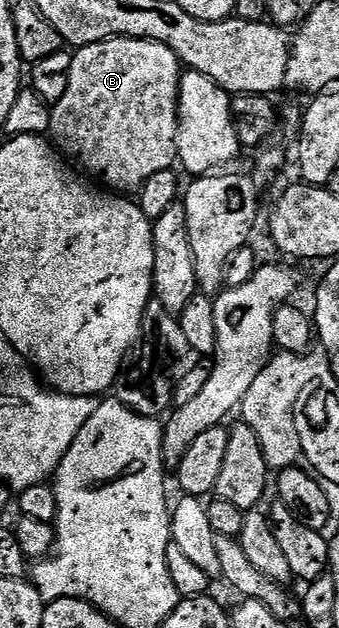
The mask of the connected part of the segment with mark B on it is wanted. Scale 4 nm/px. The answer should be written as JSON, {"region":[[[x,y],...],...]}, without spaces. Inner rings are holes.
{"region":[[[111,37],[107,41],[82,45],[73,53],[71,80],[67,83],[67,91],[63,94],[63,99],[59,99],[57,104],[52,106],[48,136],[51,138],[52,144],[66,158],[72,159],[82,170],[85,168],[87,172],[94,173],[102,181],[102,183],[100,182],[102,186],[113,191],[140,190],[141,185],[147,183],[147,179],[151,179],[151,175],[174,168],[177,161],[177,136],[179,135],[177,100],[181,95],[182,74],[183,66],[181,60],[175,55],[175,51],[171,51],[171,47],[158,41],[149,41],[146,37]]]}

